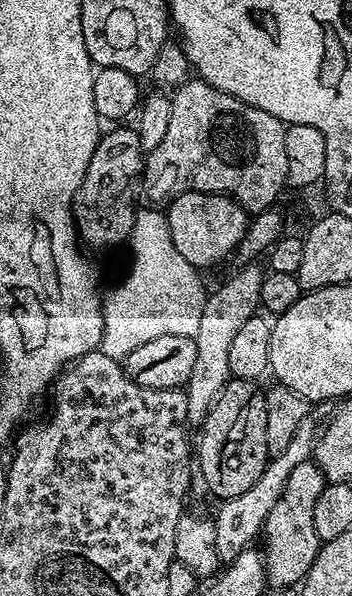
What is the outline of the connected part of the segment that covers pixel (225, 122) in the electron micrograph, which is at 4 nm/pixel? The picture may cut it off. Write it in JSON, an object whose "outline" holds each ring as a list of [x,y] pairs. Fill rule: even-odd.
{"outline":[[[187,79],[171,97],[173,115],[165,139],[146,154],[141,189],[147,192],[152,206],[163,207],[186,193],[221,193],[233,197],[248,214],[256,215],[276,204],[279,192],[287,185],[289,159],[285,155],[287,130],[269,111],[249,107],[241,99],[213,87],[202,79]]]}

